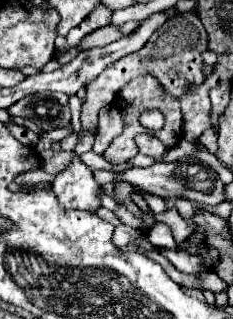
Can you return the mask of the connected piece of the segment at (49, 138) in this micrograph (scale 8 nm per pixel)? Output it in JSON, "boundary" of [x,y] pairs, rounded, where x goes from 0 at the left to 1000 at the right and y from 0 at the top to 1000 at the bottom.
{"boundary":[[[305,392],[296,398],[270,398],[270,404],[236,404],[236,411],[202,411],[202,417],[176,417],[176,436],[159,448],[159,473],[193,473],[210,467],[236,442],[262,442],[270,429],[288,429],[305,417]]]}

